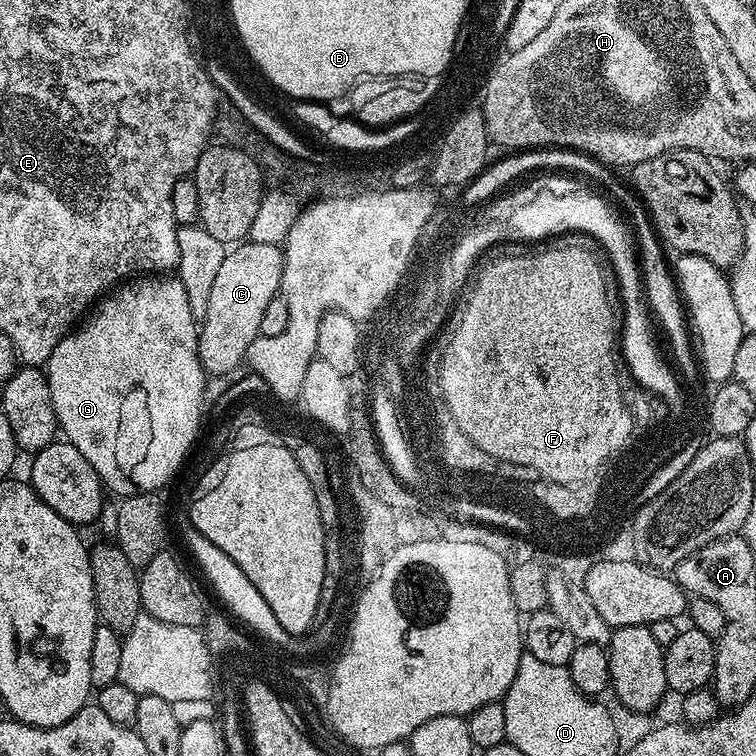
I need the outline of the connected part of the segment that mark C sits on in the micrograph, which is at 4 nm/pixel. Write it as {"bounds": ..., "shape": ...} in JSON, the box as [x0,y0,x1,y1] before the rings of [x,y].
{"bounds":[198,242,284,376],"shape":[[[241,242],[231,250],[225,251],[222,267],[214,277],[214,287],[210,289],[210,303],[206,305],[206,314],[198,328],[200,337],[200,365],[205,373],[220,376],[223,372],[232,372],[239,364],[245,363],[248,347],[260,335],[262,313],[272,300],[277,299],[284,269],[284,253],[275,244],[254,244]]]}

